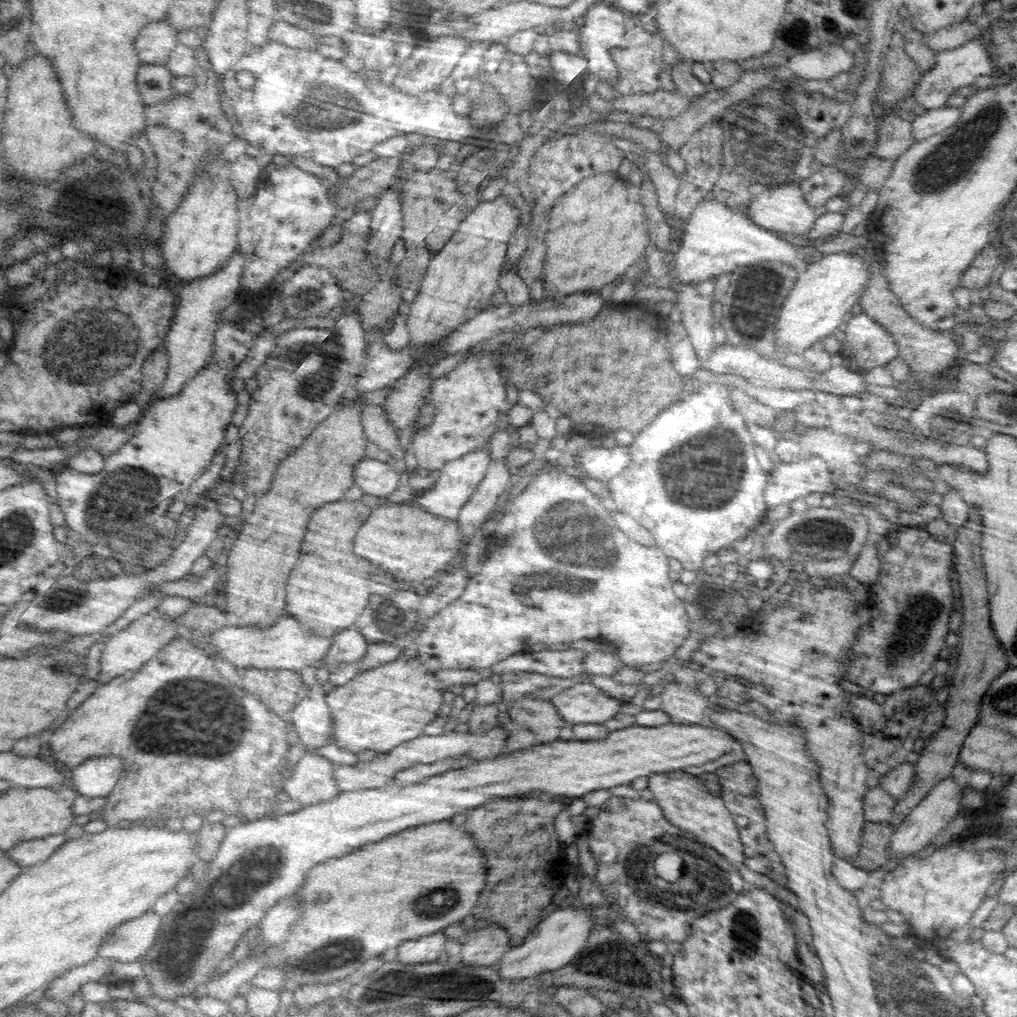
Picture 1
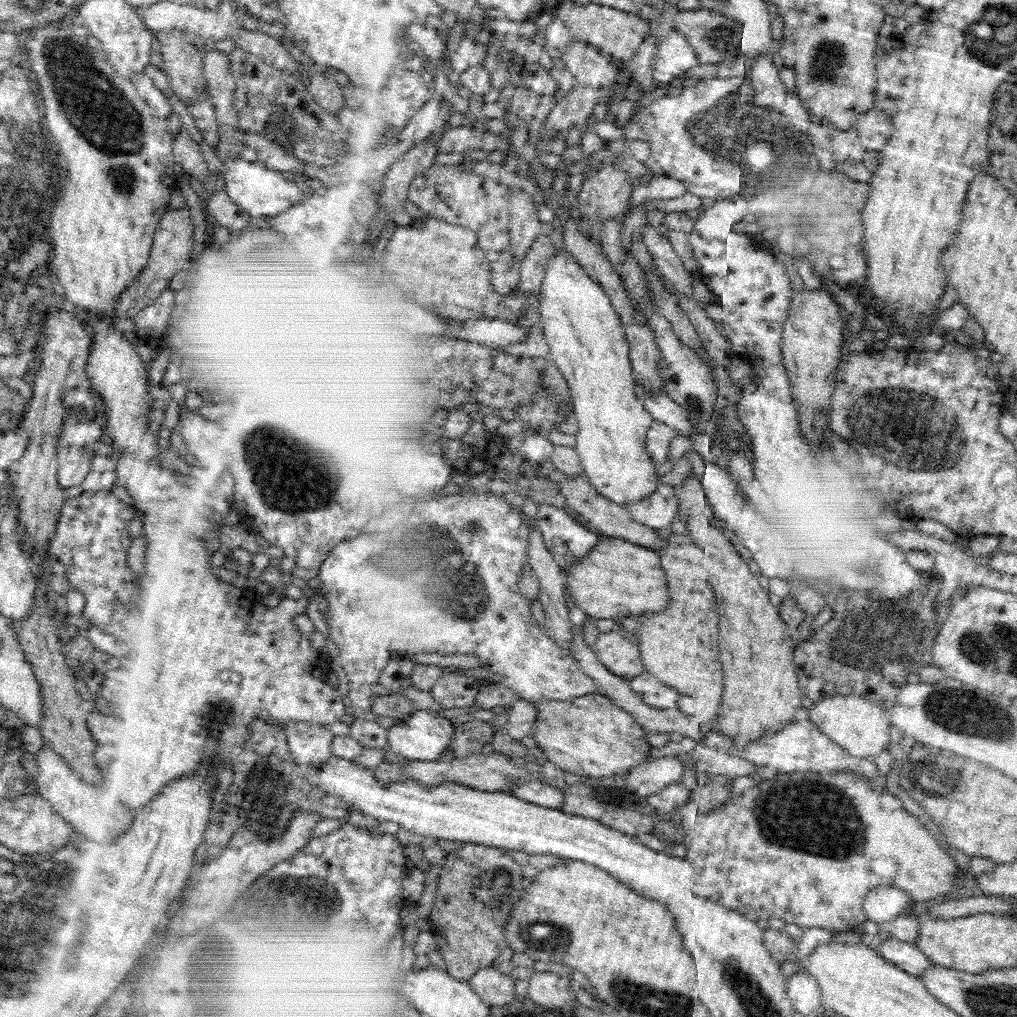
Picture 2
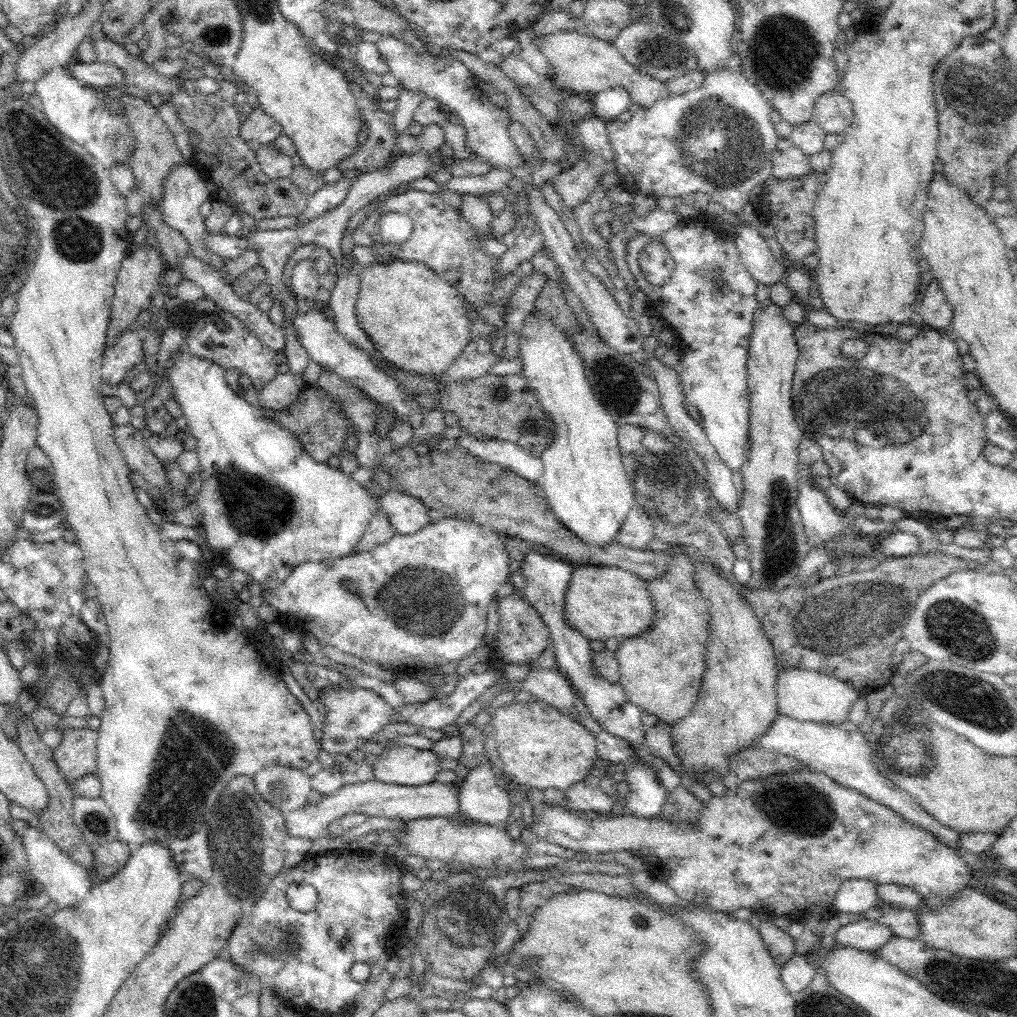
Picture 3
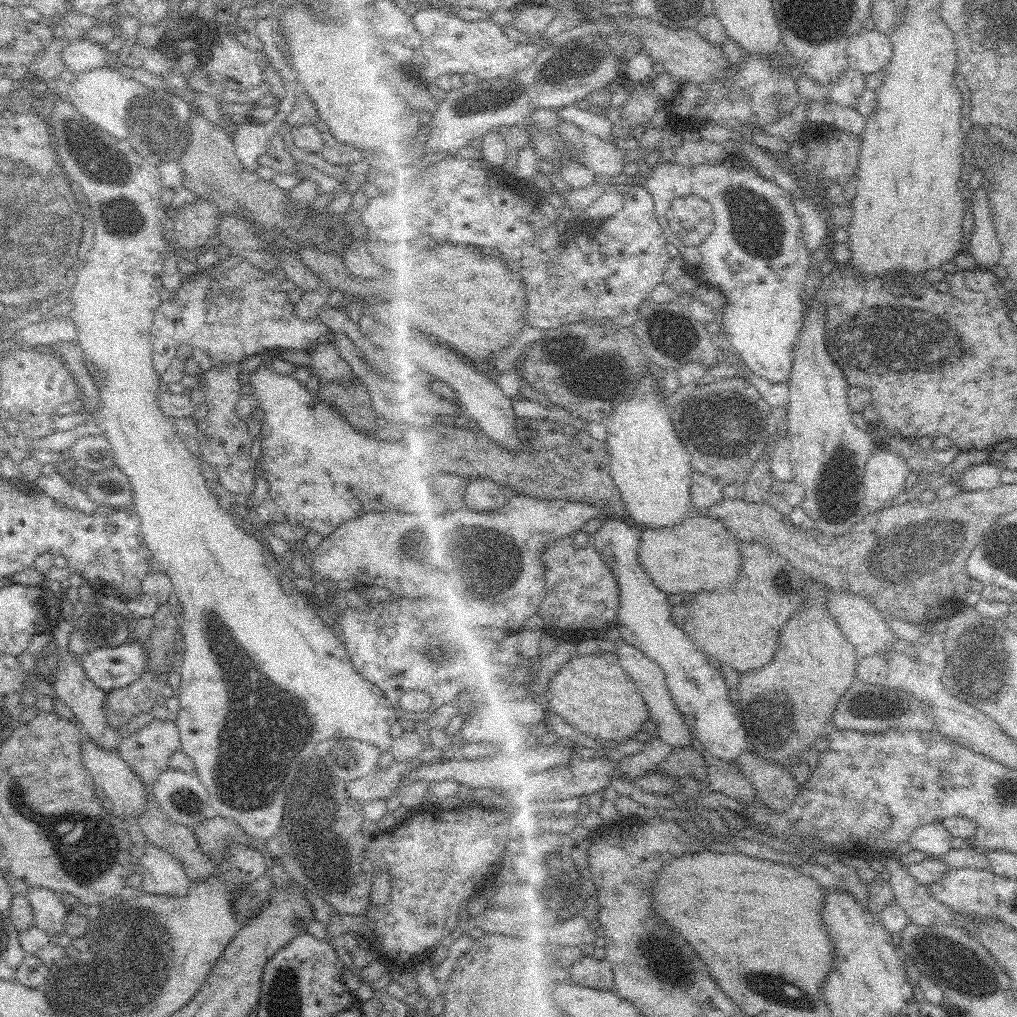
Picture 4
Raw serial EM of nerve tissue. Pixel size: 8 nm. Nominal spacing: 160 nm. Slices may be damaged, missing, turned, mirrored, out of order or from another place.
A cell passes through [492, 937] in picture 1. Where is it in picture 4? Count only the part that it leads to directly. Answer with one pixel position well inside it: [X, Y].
[589, 972]

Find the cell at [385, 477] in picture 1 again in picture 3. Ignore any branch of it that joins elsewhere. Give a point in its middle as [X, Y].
[635, 532]

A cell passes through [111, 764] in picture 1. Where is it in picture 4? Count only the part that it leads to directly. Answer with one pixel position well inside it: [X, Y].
[935, 840]

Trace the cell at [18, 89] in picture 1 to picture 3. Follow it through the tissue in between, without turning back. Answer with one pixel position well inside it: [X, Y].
[961, 243]

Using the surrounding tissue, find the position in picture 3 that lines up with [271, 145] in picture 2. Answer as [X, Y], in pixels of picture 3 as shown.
[221, 197]

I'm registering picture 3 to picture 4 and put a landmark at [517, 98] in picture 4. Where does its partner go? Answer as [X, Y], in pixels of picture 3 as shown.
[483, 135]

